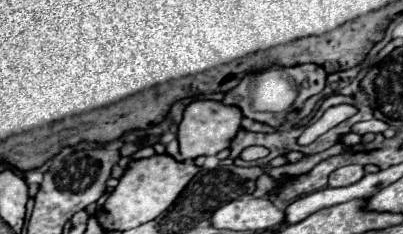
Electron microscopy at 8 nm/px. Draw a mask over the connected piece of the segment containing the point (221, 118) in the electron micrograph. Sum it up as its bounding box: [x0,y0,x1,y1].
[178,100,242,158]

